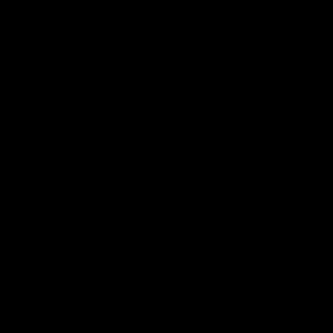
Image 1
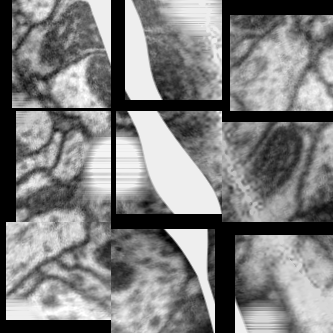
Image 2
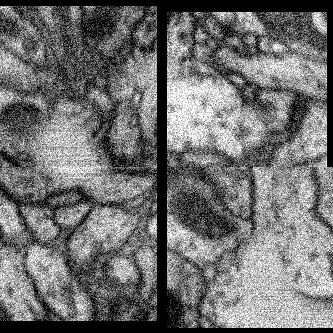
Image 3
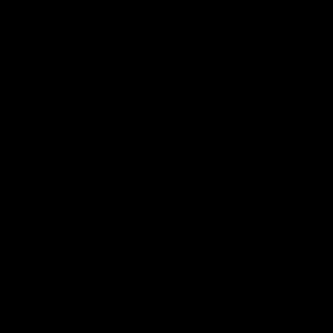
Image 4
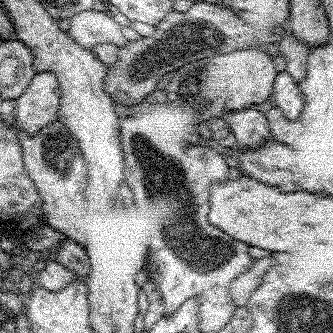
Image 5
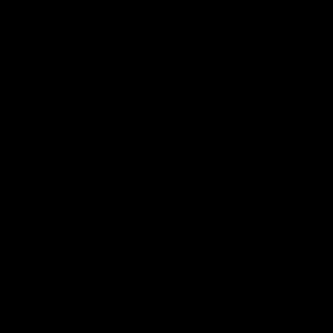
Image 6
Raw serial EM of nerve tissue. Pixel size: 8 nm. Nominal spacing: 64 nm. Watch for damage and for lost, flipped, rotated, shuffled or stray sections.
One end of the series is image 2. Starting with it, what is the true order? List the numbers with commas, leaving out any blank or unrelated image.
2, 5, 3

